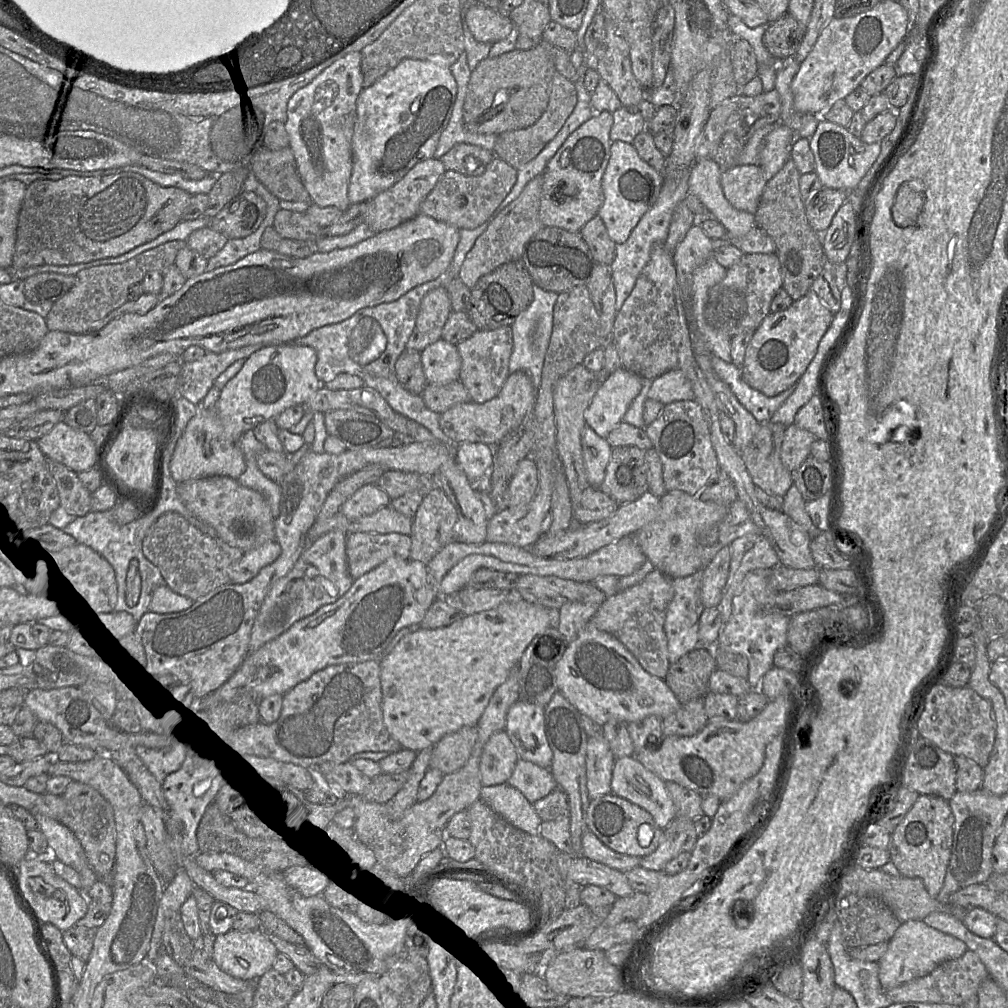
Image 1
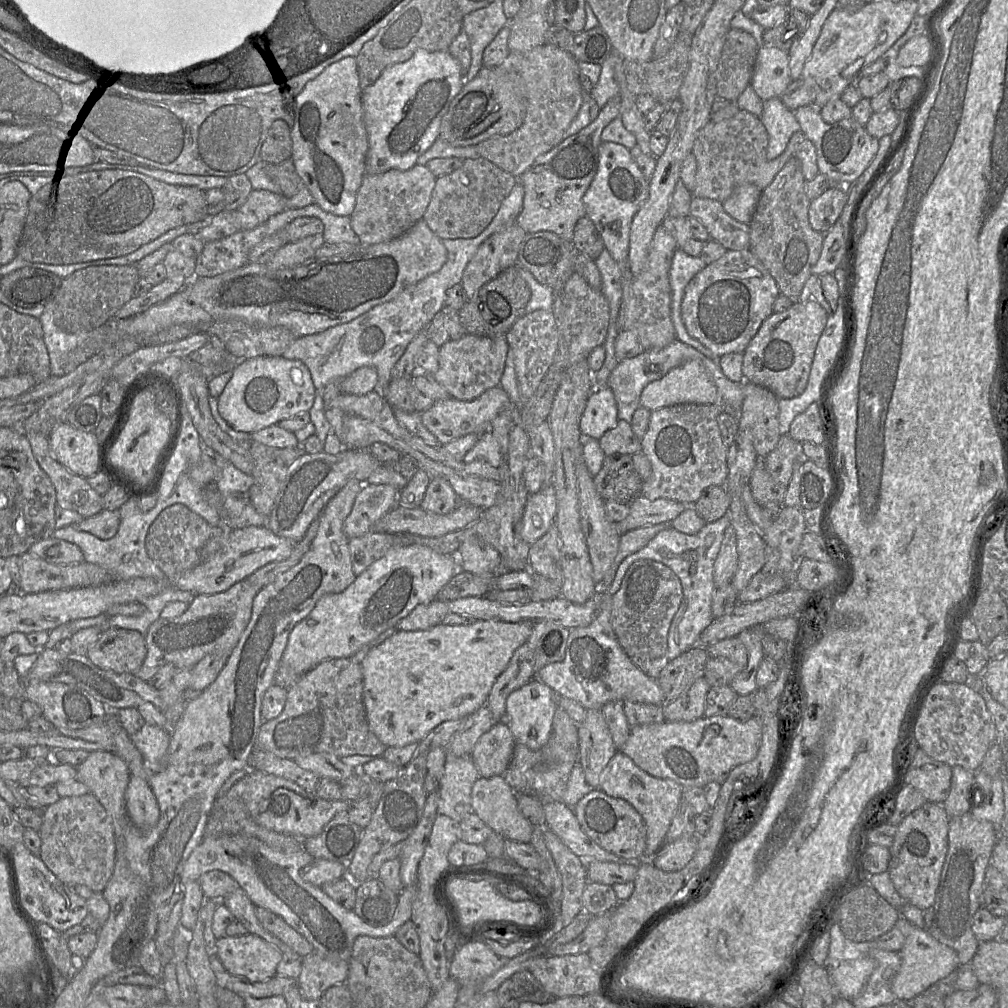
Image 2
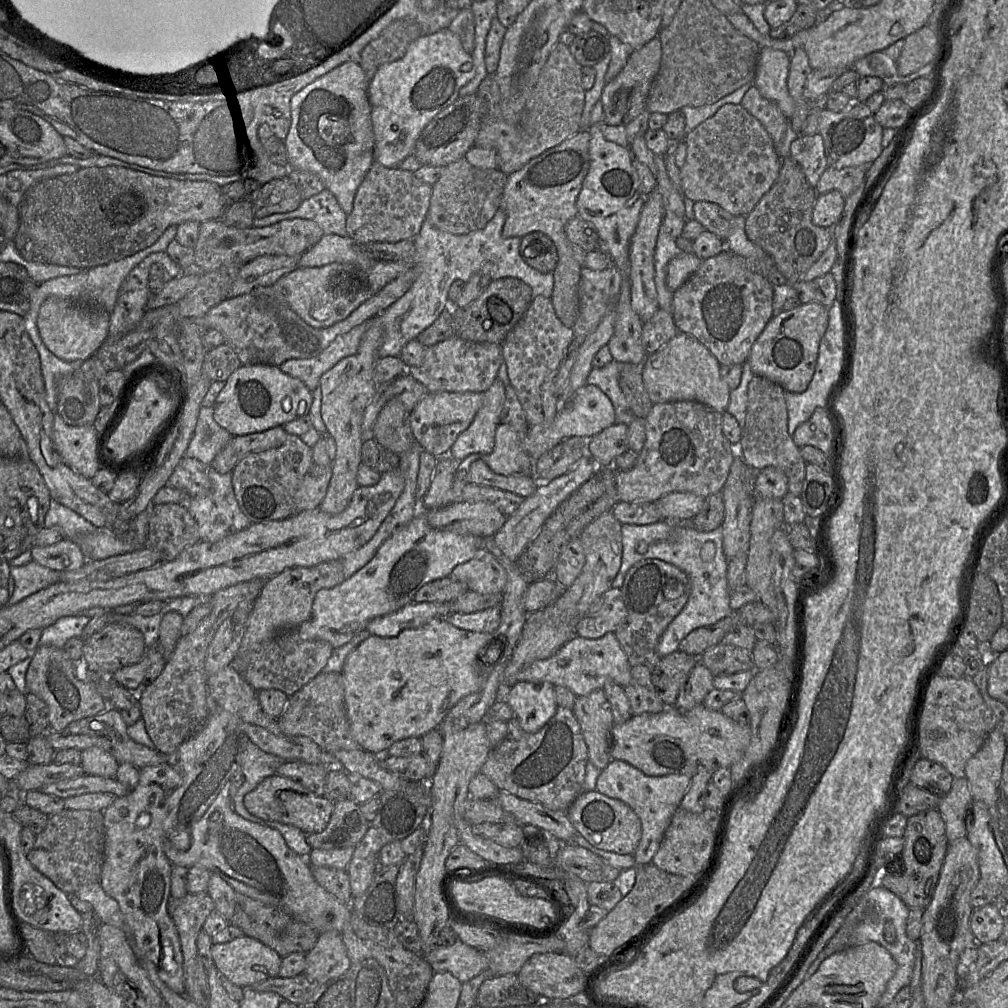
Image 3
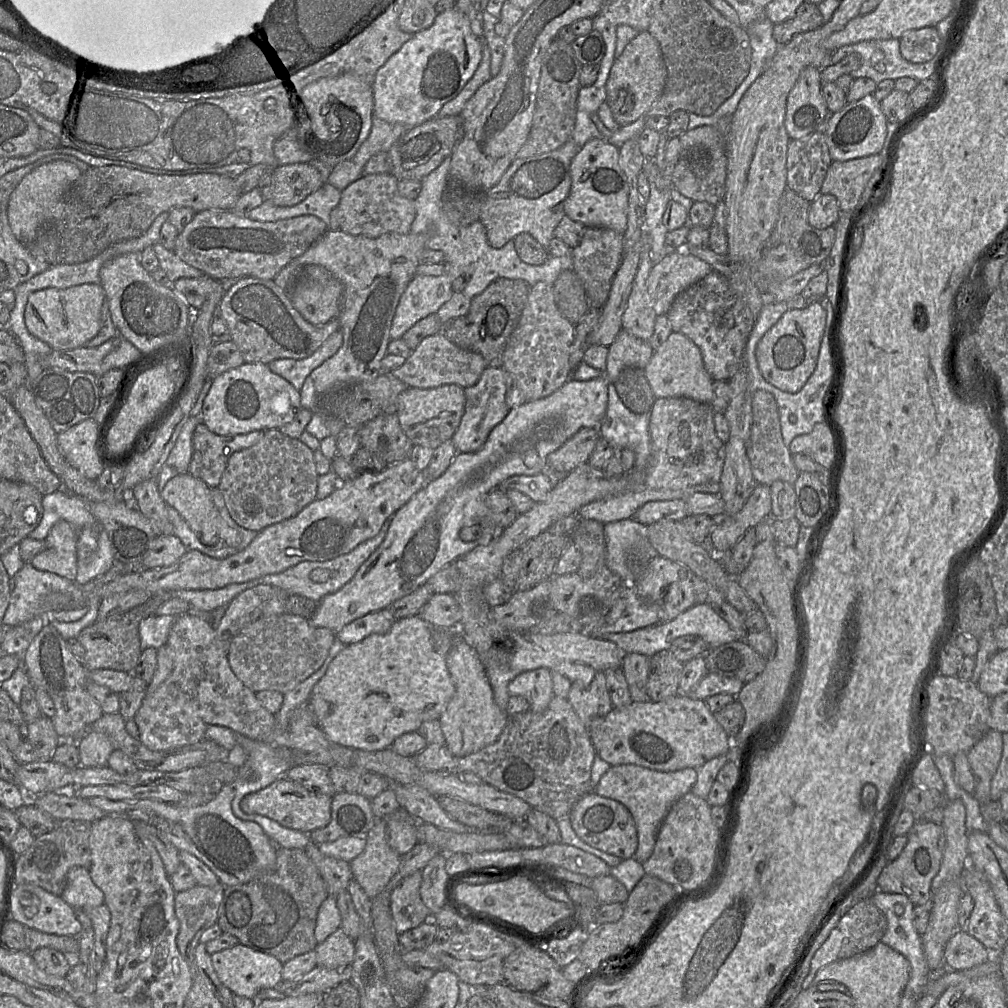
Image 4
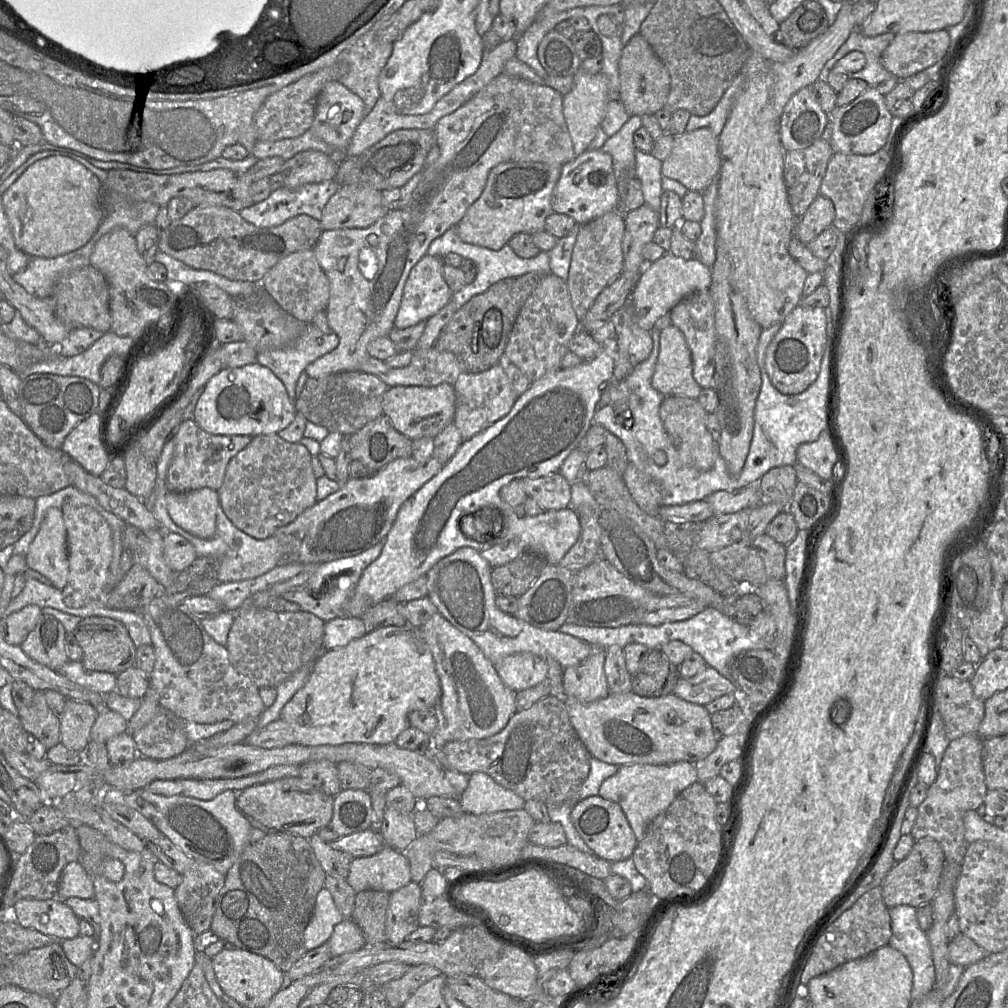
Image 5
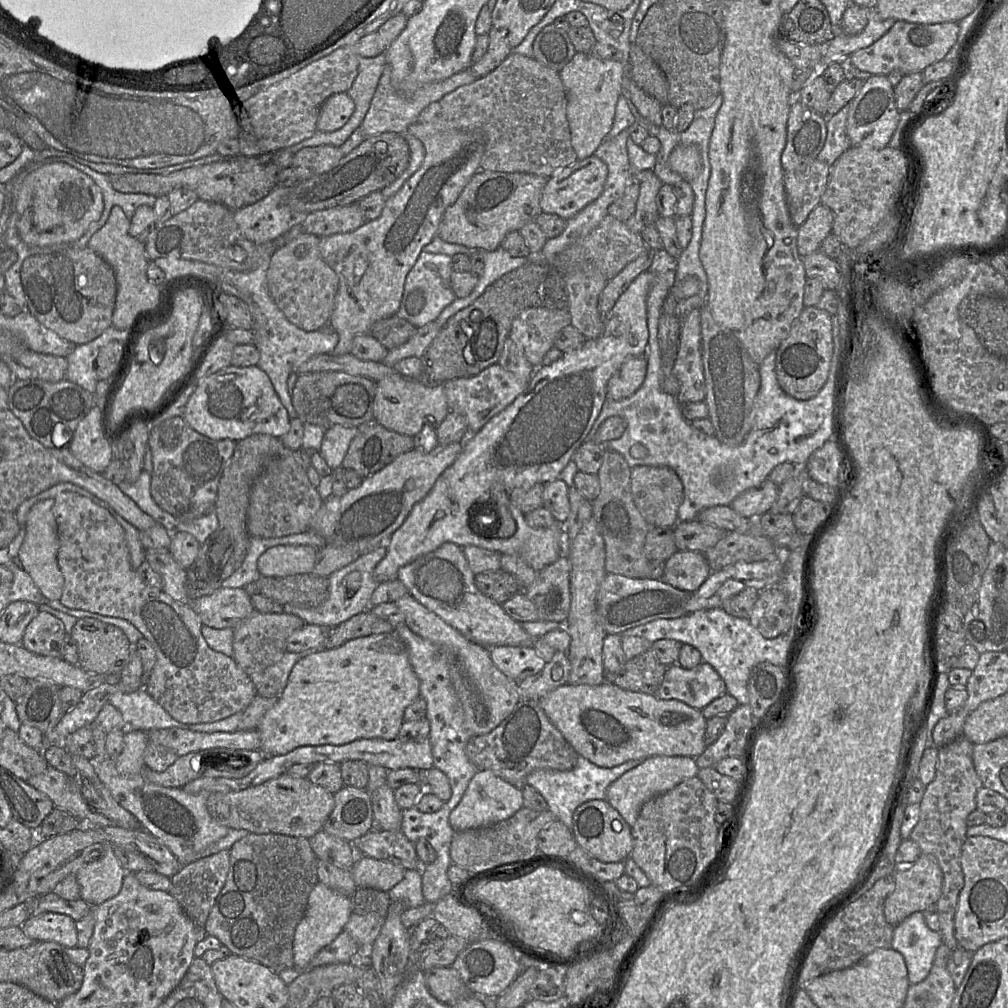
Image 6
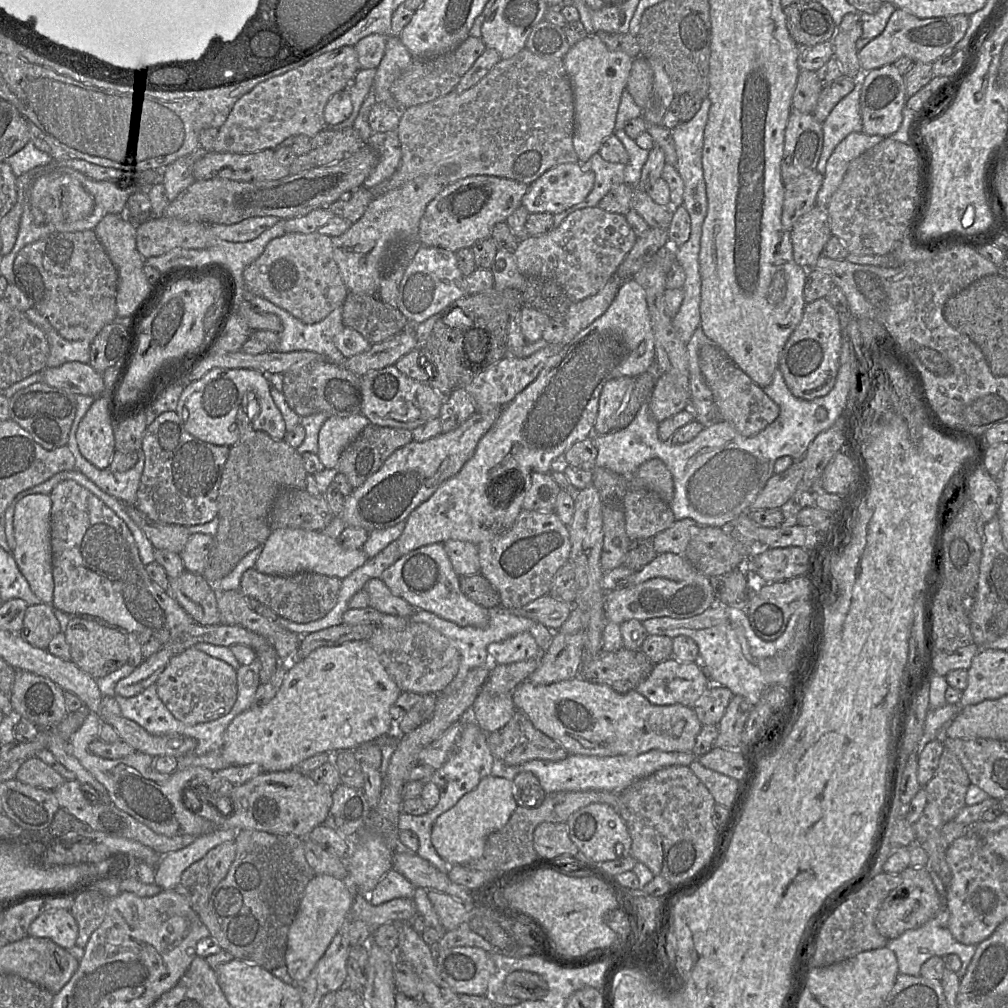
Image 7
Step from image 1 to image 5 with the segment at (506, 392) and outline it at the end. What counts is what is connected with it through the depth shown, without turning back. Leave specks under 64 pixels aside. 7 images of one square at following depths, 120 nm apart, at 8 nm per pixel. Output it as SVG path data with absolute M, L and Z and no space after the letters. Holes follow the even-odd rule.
M442 383L433 387L393 386L382 399L383 415L389 418L393 427L413 440L422 437L436 437L445 427L453 423L456 394L453 385Z

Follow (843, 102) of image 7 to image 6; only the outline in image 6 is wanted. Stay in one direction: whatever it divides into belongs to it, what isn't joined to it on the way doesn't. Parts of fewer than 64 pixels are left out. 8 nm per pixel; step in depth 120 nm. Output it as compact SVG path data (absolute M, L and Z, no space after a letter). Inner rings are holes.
M849 103L826 120L827 135L817 159L830 166L845 150L851 147L851 142L846 132L848 111Z

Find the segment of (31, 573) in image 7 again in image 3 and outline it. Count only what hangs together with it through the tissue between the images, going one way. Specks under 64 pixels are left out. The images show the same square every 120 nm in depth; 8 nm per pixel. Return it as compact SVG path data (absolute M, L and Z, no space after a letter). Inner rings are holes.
M68 538L49 546L33 546L31 556L36 563L55 571L74 571L86 562L80 547Z

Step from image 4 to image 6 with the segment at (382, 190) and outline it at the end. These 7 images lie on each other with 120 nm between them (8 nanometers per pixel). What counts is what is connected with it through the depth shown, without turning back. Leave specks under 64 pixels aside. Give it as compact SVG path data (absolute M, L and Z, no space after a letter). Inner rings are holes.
M355 202L312 212L300 225L303 232L325 237L354 231L367 221L364 212Z

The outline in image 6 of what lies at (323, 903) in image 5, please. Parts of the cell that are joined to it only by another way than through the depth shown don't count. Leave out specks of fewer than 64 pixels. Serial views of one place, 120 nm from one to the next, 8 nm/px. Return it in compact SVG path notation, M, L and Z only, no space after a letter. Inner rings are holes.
M318 882L309 895L306 913L298 924L293 942L294 967L306 969L313 957L325 946L332 943L343 931L352 914L352 898L343 896Z

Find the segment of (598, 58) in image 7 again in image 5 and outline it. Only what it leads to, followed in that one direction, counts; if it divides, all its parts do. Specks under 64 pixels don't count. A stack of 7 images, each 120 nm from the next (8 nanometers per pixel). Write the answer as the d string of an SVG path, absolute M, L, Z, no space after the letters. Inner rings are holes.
M582 67L573 77L573 86L563 96L563 114L572 138L575 156L589 149L597 130L601 127L609 102L608 80L602 73L591 74Z

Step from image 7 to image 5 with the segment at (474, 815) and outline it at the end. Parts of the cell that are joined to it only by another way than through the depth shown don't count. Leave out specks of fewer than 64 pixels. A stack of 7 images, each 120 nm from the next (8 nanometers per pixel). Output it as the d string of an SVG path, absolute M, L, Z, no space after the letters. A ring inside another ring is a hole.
M488 774L469 775L467 788L459 796L463 813L480 815L524 808L525 800L496 783Z

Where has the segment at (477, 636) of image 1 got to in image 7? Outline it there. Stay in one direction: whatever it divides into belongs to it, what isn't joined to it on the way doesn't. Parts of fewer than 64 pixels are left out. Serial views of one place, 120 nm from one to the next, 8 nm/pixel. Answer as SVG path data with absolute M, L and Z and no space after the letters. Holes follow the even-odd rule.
M367 640L347 641L334 647L319 647L312 651L306 658L291 662L283 683L272 700L264 706L248 708L230 722L226 729L223 746L220 752L231 765L243 766L248 764L258 764L262 767L264 772L280 772L293 769L303 760L319 753L335 754L340 751L357 750L363 744L372 742L378 738L384 738L396 730L396 723L391 717L390 708L401 692L401 689L388 674Z

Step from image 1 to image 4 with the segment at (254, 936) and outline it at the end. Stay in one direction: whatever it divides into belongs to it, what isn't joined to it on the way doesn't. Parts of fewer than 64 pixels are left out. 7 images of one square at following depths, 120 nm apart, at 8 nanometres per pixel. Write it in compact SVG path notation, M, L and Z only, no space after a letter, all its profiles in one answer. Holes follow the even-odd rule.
M239 942L211 955L219 980L235 995L253 999L263 989L274 988L282 980L283 964L274 956L255 951Z

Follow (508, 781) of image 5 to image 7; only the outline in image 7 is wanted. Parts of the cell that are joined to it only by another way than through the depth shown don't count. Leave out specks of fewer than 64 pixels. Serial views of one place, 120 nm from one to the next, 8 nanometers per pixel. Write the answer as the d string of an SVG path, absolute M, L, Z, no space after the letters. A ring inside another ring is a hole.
M521 710L503 728L487 733L487 744L493 757L509 766L530 760L560 761L569 755L559 742L537 730Z

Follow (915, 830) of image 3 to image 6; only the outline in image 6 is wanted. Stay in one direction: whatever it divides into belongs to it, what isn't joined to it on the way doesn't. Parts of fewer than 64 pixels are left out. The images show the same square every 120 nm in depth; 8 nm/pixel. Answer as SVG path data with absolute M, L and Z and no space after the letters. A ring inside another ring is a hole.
M921 854L911 865L899 866L894 874L895 888L885 901L883 912L886 921L896 926L914 912L923 912L935 905L942 893L943 872L934 857Z

